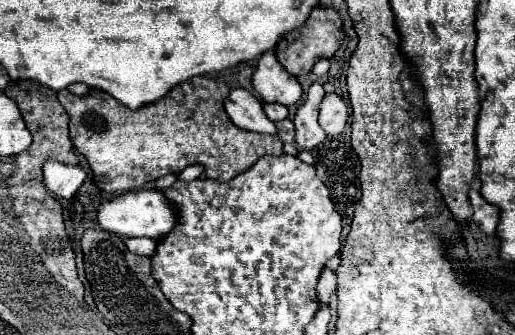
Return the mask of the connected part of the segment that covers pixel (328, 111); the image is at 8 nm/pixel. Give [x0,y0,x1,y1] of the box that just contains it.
[320,93,348,135]

